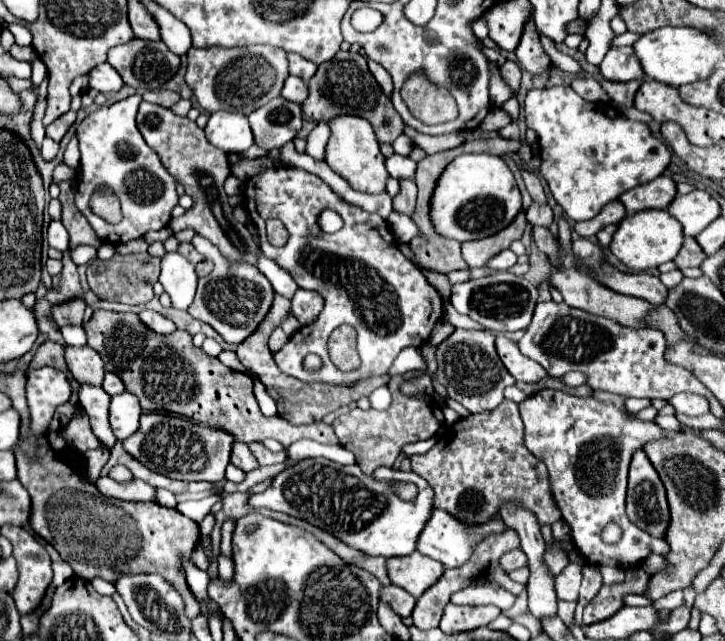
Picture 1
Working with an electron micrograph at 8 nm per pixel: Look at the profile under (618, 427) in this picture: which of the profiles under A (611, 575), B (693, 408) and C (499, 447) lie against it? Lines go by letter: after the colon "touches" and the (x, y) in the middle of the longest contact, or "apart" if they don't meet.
A: touches (611, 565)
B: apart
C: touches (540, 461)

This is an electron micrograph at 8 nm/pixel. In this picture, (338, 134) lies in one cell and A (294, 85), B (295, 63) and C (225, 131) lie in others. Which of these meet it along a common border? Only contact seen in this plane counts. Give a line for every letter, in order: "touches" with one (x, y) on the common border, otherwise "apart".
A: apart
B: apart
C: apart

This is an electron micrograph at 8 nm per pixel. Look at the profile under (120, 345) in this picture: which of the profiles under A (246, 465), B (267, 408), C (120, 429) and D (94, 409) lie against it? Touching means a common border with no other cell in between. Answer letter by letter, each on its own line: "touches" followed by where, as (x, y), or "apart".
A: touches (242, 441)
B: touches (257, 402)
C: touches (137, 398)
D: apart

